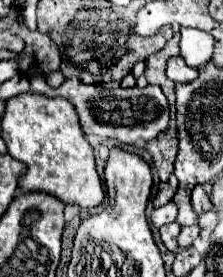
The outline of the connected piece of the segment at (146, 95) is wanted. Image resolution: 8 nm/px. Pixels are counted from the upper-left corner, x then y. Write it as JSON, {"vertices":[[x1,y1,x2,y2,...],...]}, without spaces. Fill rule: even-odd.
{"vertices":[[42,76,38,80,30,80,30,86,38,94,46,96,62,96,70,100,76,106,76,112,80,116,80,126,86,136,100,136,100,138,114,138,124,144,136,144,140,140,148,142,154,140,160,132,168,128,170,120,170,108,168,100,162,94,160,86,146,86,146,88,118,88,112,92,98,90,96,86,86,86,80,80,66,80,60,88,50,88]]}

